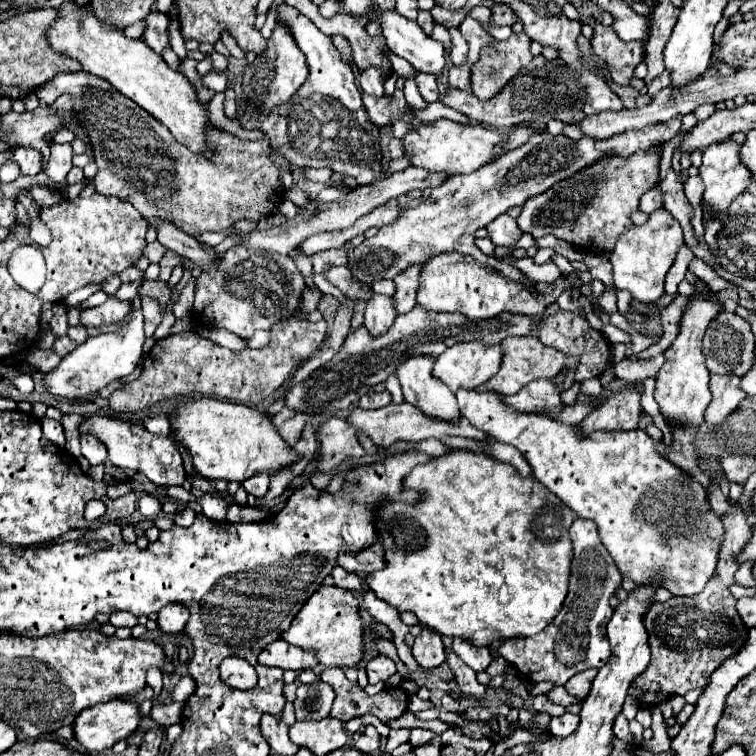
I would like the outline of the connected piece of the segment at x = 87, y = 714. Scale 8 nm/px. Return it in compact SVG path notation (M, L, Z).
M113 699L81 711L71 729L73 739L77 739L89 753L101 753L133 735L139 723L139 707L133 701Z

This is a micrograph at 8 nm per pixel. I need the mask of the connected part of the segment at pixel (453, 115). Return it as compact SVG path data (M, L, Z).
M439 101L431 103L431 105L429 105L429 107L425 107L425 109L413 109L413 115L415 115L417 119L421 119L421 121L437 121L437 119L443 119L443 117L447 117L447 119L451 119L451 121L469 123L469 119L467 119L465 115L461 115L459 111L453 111L453 109L449 109L447 105L439 103Z

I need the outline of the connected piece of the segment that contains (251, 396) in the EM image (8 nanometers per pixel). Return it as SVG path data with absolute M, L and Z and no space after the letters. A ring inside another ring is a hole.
M295 319L275 323L275 327L271 327L271 341L263 349L229 351L191 331L169 335L153 345L143 363L139 379L123 385L109 397L109 407L119 413L137 413L177 395L205 395L223 401L237 401L243 405L257 405L275 389L279 389L295 373L297 365L311 357L325 337L327 321L323 319L317 323Z

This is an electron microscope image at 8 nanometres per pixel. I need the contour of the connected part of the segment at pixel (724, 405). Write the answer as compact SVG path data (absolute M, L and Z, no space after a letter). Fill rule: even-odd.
M711 375L709 389L713 393L713 399L705 411L705 419L709 427L715 427L723 423L723 419L737 409L737 405L747 397L747 393L741 389L737 375Z

